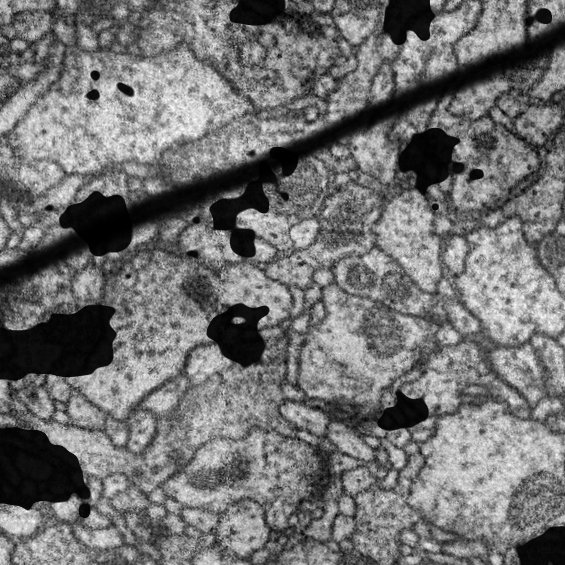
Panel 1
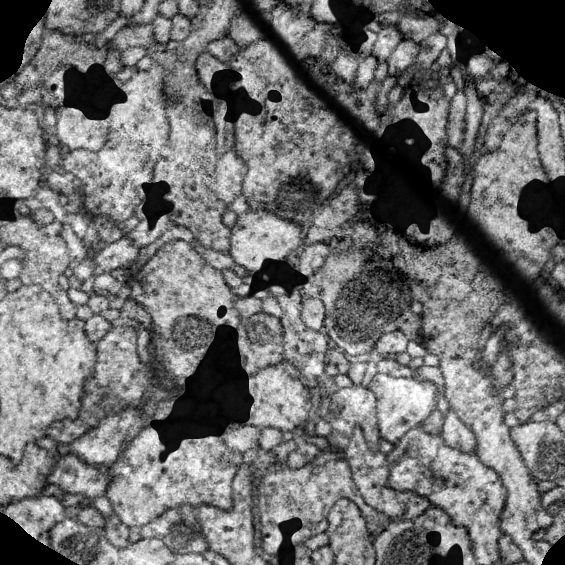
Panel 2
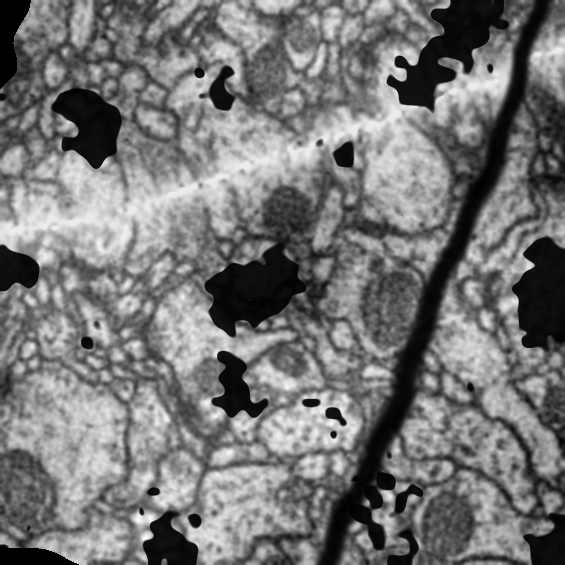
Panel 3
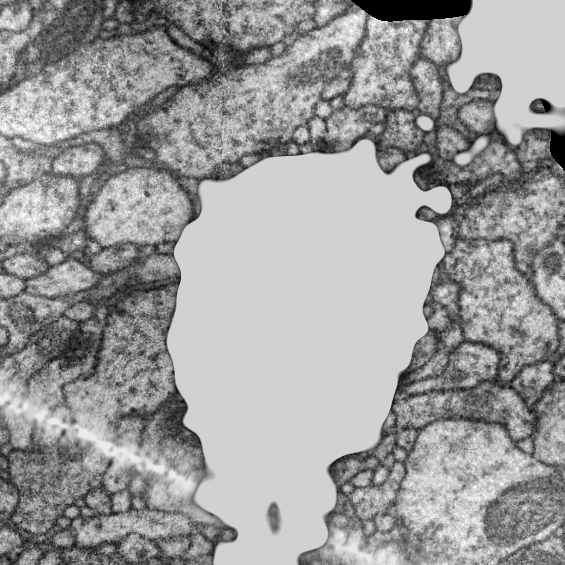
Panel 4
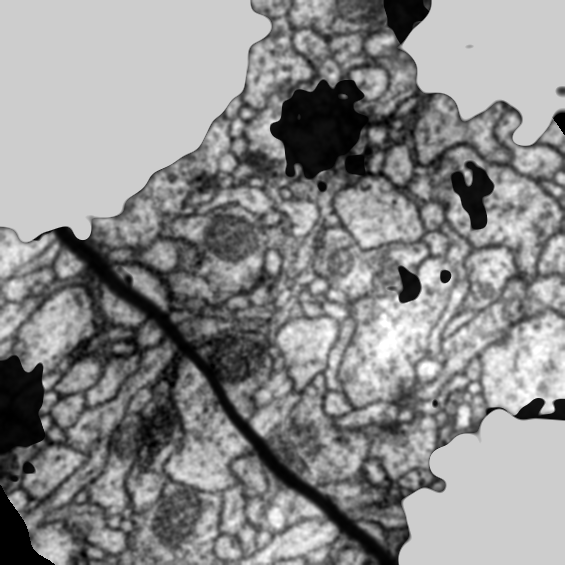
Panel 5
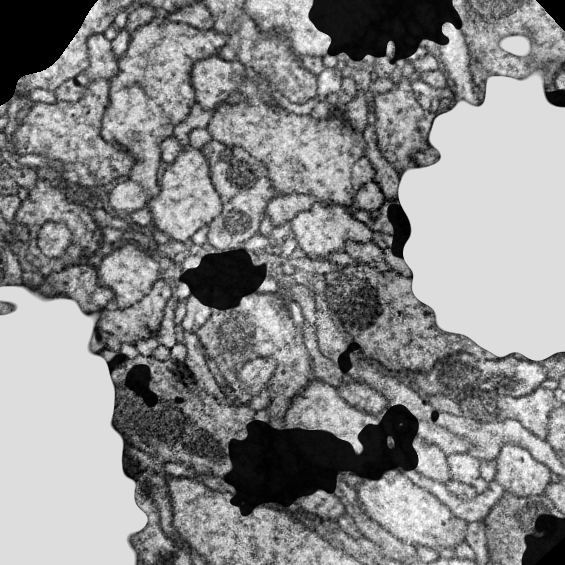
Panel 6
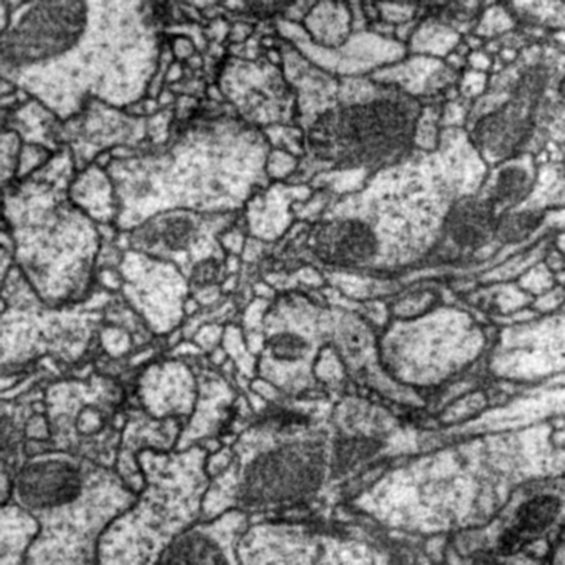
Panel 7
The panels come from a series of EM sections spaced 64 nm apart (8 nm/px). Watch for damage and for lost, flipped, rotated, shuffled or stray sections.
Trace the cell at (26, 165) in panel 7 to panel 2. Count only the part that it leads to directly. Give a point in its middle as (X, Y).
(70, 474)

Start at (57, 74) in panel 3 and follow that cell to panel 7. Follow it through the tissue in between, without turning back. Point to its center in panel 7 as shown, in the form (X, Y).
(432, 35)

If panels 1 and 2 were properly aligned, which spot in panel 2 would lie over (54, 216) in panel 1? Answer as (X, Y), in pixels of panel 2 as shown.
(455, 126)

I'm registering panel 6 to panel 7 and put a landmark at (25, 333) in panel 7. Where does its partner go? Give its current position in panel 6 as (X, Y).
(68, 131)

